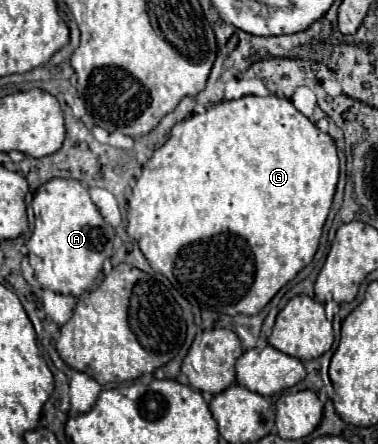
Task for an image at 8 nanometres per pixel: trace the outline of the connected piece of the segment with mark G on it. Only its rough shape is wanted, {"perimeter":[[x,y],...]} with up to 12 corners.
{"perimeter":[[224,100],[142,166],[128,228],[200,310],[312,262],[334,140]]}

